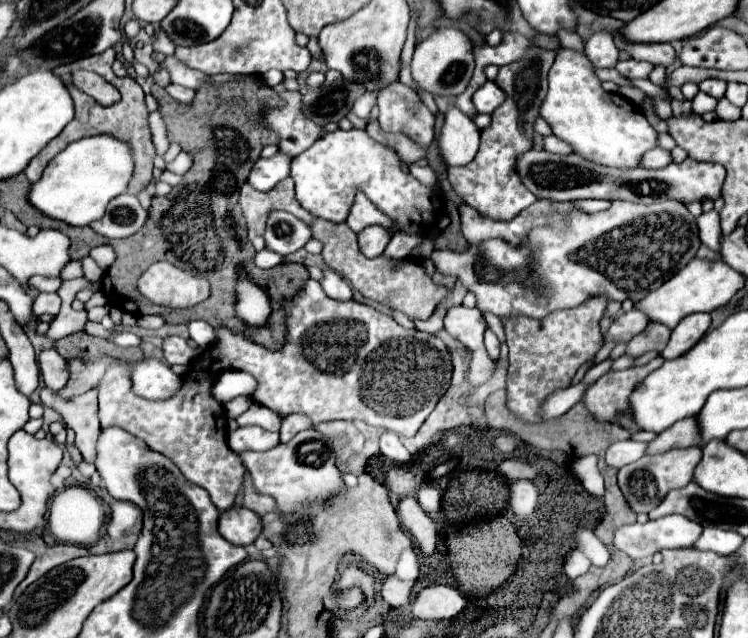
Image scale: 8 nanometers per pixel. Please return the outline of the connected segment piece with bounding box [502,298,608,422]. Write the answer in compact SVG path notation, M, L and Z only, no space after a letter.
M592 298L576 310L556 310L540 322L532 318L502 318L506 342L510 348L508 368L508 408L526 422L540 422L540 404L554 390L568 388L578 366L602 348L600 318L604 316L608 300Z

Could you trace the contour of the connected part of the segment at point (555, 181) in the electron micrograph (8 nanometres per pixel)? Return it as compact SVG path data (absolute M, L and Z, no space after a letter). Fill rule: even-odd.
M528 150L518 158L520 178L532 194L538 198L554 198L554 200L582 200L582 198L604 198L604 200L628 200L638 204L652 204L658 198L672 198L682 204L690 202L706 202L720 198L722 184L726 178L726 170L714 162L698 162L686 158L680 164L670 164L660 170L644 170L644 168L608 168L594 164L578 154L558 156L546 150Z

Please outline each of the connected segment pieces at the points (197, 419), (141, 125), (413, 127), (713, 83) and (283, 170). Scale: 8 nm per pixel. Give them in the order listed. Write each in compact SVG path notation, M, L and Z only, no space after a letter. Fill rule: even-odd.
M312 278L306 280L304 290L300 290L296 298L284 300L284 312L286 312L286 342L280 350L268 350L266 346L246 338L244 334L234 334L226 326L214 328L216 342L194 360L190 372L182 380L182 388L172 398L166 400L146 400L136 396L130 386L132 378L130 362L118 360L110 364L104 378L96 384L100 426L102 428L118 426L134 434L136 438L142 438L150 450L170 458L186 476L186 480L204 488L210 494L214 506L220 512L224 512L232 508L234 498L244 482L246 468L240 462L240 456L234 450L230 450L226 438L220 436L220 428L226 426L227 420L224 418L224 408L218 406L216 398L212 396L212 386L220 372L236 368L252 374L258 382L252 400L256 404L270 408L276 414L304 412L312 418L314 426L328 420L360 418L370 426L380 426L404 436L414 436L418 432L422 422L430 416L430 412L436 408L438 400L450 386L452 358L448 346L438 336L420 332L416 328L408 330L400 326L392 316L386 316L368 304L360 304L354 300L348 302L332 300Z
M108 48L104 50L102 54L94 54L94 56L86 56L86 58L80 58L76 62L70 62L70 64L64 64L64 66L58 66L54 72L66 82L72 98L74 98L74 104L76 104L76 116L74 120L60 132L60 138L56 138L56 142L50 142L36 158L32 158L32 162L26 166L24 174L26 178L34 184L40 180L44 168L48 166L48 162L58 154L62 152L70 142L76 142L78 138L84 138L84 136L94 136L94 134L114 134L118 138L124 138L128 142L132 142L132 148L134 148L134 158L136 158L136 176L132 178L130 186L128 186L128 192L130 194L138 194L138 190L148 184L152 180L152 160L156 156L156 148L152 144L152 134L150 134L150 126L148 126L148 116L150 116L150 110L146 108L146 102L144 102L144 92L140 88L140 84L134 80L134 78L118 78L114 72L112 72L112 62L116 60L116 52L114 48ZM74 70L92 70L100 76L104 76L108 82L112 82L120 94L122 94L122 100L112 104L112 106L102 106L98 104L94 98L90 98L88 94L84 94L82 90L74 88L72 84L72 72Z
M392 82L378 94L380 126L386 132L406 132L422 146L434 138L434 116L402 82ZM418 108L418 110L414 110Z
M704 80L698 84L702 92L714 96L714 98L722 98L726 92L726 82L724 80Z
M276 152L272 158L260 158L252 168L248 182L252 182L256 190L272 190L272 186L290 176L290 162L292 156L284 152Z

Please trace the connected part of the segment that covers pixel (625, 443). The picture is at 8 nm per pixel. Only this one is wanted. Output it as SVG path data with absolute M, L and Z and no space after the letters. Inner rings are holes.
M622 440L622 442L614 442L604 460L608 466L612 468L622 468L630 462L636 462L640 460L642 456L646 456L646 448L648 448L648 442L636 442L636 440Z

